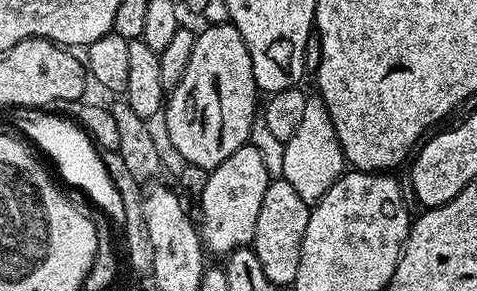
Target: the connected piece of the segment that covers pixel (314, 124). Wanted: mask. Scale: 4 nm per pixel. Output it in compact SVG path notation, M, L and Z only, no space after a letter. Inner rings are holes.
M308 97L306 109L303 110L302 121L294 135L284 143L284 156L282 157L282 176L310 205L320 202L325 193L338 181L346 170L346 160L342 153L342 145L338 141L338 133L334 129L334 121L330 121L330 113L319 97Z

